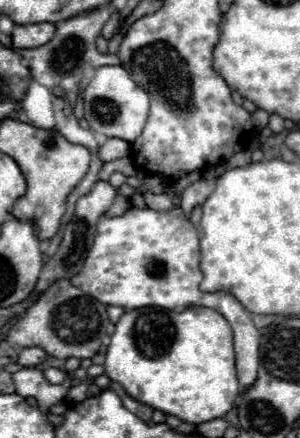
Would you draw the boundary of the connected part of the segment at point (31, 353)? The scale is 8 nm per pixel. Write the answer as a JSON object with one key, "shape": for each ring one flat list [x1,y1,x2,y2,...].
{"shape":[[23,348,19,354,21,366,37,366,47,358,47,354,41,348]]}

